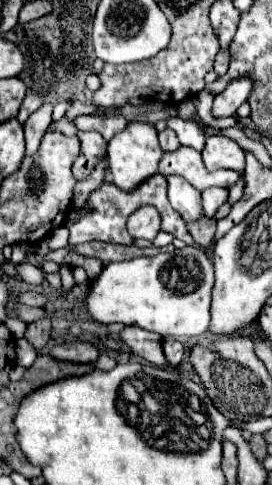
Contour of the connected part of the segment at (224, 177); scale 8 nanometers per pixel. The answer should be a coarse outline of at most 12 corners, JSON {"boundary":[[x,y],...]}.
{"boundary":[[192,147],[164,153],[160,173],[182,175],[198,191],[230,189],[238,171],[210,173]]}

